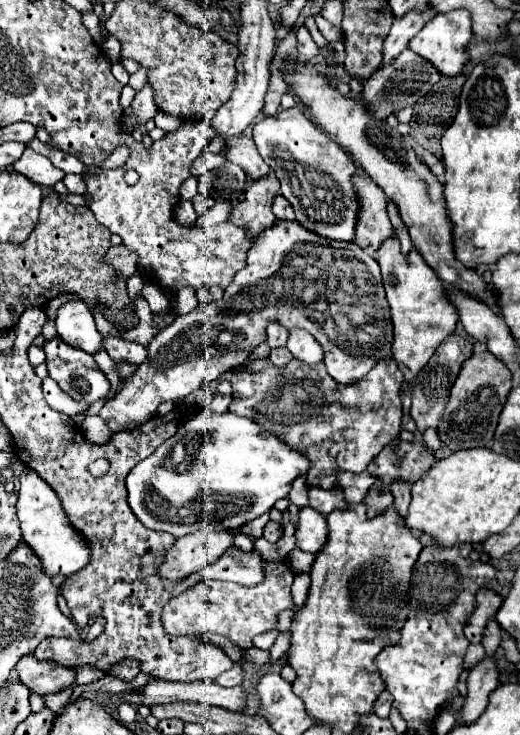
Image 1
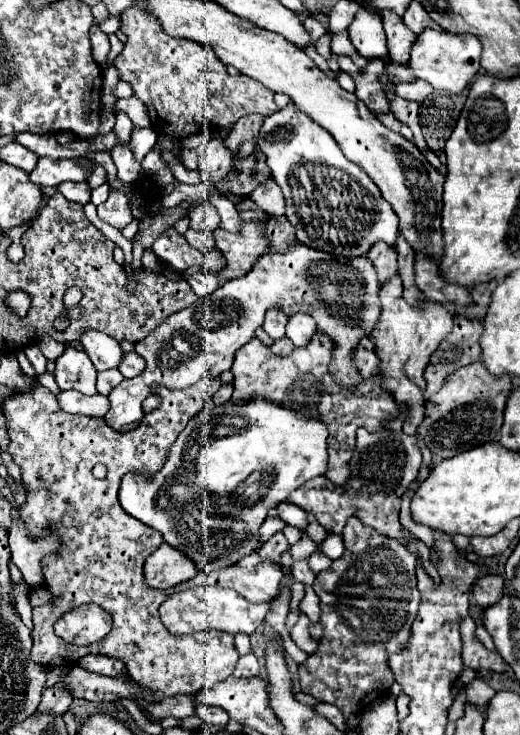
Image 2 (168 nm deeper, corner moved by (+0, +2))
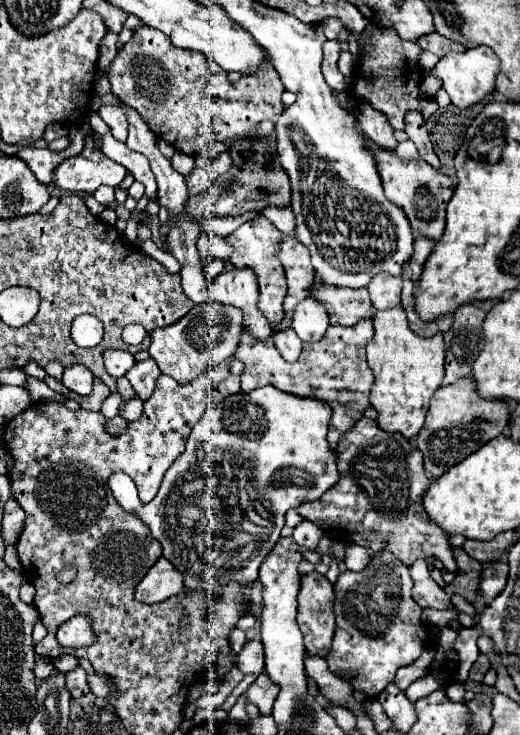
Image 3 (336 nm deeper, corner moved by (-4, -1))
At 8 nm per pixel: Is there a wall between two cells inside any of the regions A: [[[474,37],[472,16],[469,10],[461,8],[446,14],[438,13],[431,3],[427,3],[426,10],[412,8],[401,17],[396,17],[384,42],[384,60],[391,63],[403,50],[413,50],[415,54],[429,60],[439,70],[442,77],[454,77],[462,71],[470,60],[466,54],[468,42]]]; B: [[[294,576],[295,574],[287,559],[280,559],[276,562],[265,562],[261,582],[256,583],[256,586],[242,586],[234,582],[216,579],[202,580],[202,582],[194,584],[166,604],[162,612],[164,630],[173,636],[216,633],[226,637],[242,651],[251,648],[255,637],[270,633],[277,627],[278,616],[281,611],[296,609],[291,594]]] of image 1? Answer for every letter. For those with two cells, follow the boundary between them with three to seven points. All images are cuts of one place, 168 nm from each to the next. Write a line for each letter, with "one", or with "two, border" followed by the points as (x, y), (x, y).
A: two, border (437, 12), (408, 42), (408, 46)
B: one

